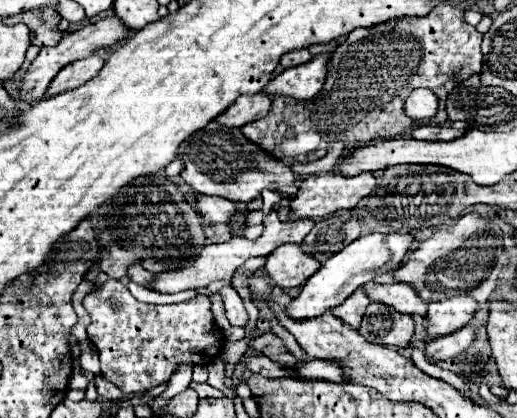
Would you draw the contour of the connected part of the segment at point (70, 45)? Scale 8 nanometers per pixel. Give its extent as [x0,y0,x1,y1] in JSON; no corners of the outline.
[18,16,134,104]

